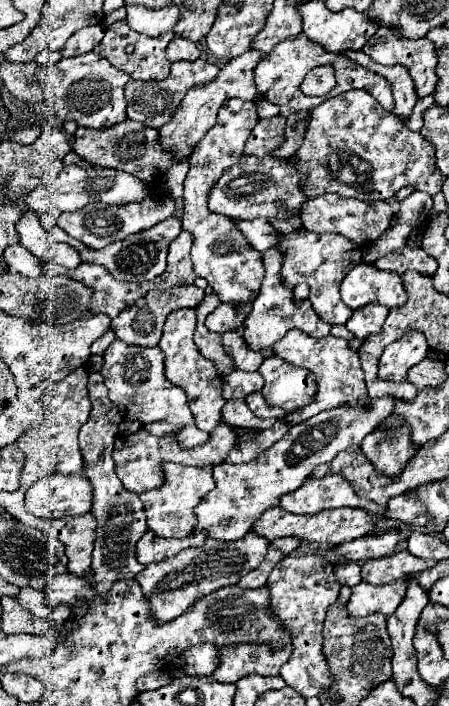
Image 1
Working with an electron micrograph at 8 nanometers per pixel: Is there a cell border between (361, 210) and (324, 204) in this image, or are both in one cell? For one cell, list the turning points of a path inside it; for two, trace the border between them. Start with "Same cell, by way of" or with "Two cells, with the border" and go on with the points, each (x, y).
Same cell, by way of (353, 208), (341, 210)

